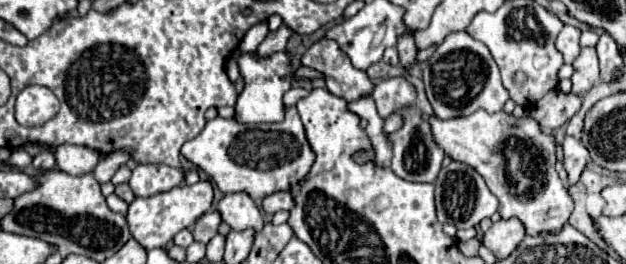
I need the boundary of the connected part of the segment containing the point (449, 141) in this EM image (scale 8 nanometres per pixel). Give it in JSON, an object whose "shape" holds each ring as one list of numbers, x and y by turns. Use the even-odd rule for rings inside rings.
{"shape":[[478,109,476,113,466,115,466,117,440,119,436,115,430,115,426,121,430,123,436,145,440,149,444,149,444,153,452,161,466,163,484,177,488,189,500,201,498,213,502,215,502,219,518,217,526,225,526,233,530,233,530,235,536,235,540,231,560,231,562,225,568,221,568,217,574,209,574,203,554,167,556,165,556,137,552,133,542,131,536,119,514,117,512,113,506,113,506,111,488,113,484,109]]}

